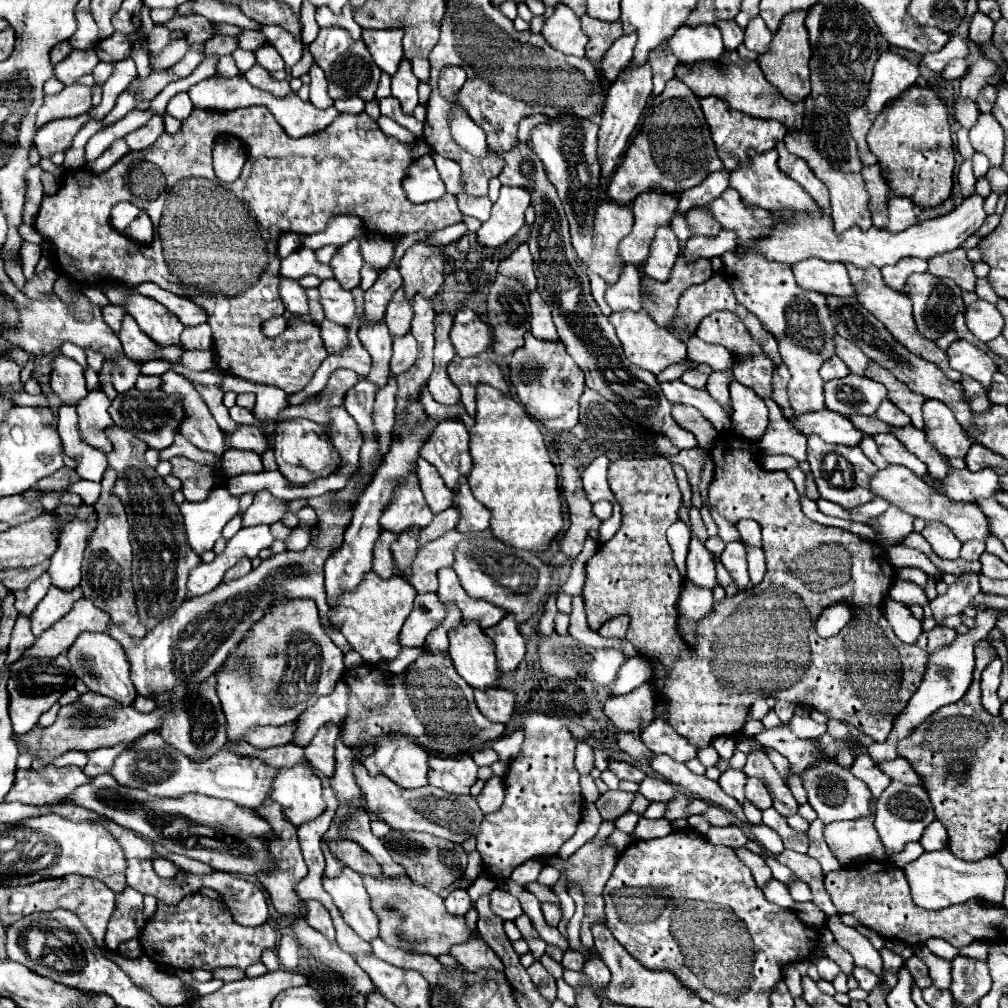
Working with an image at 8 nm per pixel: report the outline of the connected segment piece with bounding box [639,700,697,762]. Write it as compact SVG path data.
M657 700L655 704L655 718L639 732L641 740L647 744L649 750L653 752L661 752L671 756L677 762L687 762L691 758L695 758L697 748L691 746L687 740L683 740L683 736L679 736L671 724L667 724L667 720L663 718L667 714L667 700Z

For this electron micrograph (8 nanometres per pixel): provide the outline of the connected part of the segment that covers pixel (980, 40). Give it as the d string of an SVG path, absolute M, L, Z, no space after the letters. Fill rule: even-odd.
M975 12L969 24L969 40L983 46L993 38L993 20L981 12Z

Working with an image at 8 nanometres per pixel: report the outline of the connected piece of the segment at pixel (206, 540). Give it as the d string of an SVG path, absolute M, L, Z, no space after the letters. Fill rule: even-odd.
M215 488L203 502L183 502L179 506L189 546L195 554L213 550L223 526L239 512L239 498L229 496L227 488Z

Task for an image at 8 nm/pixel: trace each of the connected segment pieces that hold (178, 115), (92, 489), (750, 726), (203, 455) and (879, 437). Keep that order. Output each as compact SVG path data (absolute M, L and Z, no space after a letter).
M186 92L174 96L168 103L166 111L174 118L183 121L189 117L193 110L193 104Z
M79 480L79 482L73 482L73 484L69 484L69 488L67 488L69 492L75 492L75 494L79 494L81 498L83 498L83 502L85 504L95 504L95 500L99 498L99 490L101 490L101 486L97 484L97 482L87 482L87 480Z
M747 714L747 720L745 720L745 724L743 724L743 734L747 736L747 738L753 738L755 734L759 734L759 732L763 732L765 728L763 728L763 724L759 722L759 720L755 720L751 714Z
M179 432L175 434L173 444L171 444L169 448L165 448L163 452L159 452L159 460L163 462L163 460L169 460L169 458L173 458L173 456L187 456L187 458L191 458L191 460L195 460L195 462L205 462L205 464L209 464L209 466L219 466L215 454L203 452L203 450L195 448L195 446L193 446L187 438L183 438Z
M875 434L873 440L879 446L879 452L885 456L887 462L905 466L911 472L915 472L919 478L927 472L927 466L915 454L907 452L907 448L893 434Z

